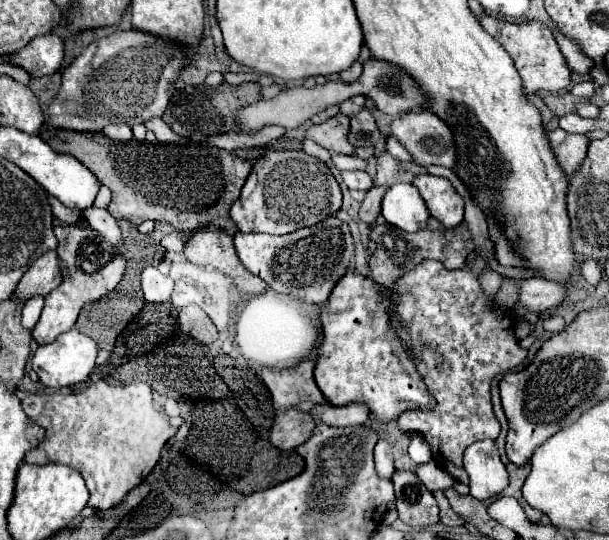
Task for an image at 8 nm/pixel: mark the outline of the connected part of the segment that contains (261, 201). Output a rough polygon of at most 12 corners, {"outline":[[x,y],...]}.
{"outline":[[304,151],[254,163],[230,217],[286,235],[342,205],[326,163]]}

